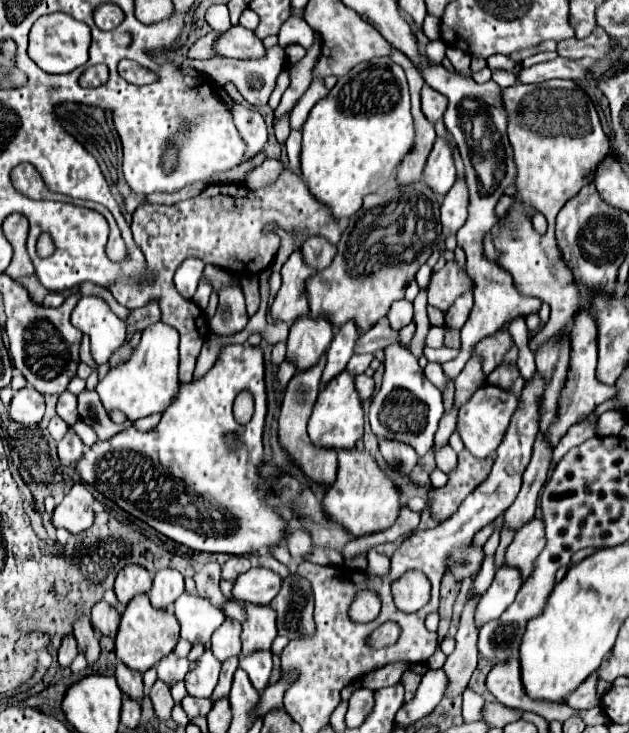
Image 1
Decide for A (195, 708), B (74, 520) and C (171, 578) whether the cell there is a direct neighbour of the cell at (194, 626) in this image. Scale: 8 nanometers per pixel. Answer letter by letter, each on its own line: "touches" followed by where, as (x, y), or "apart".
A: apart
B: apart
C: touches (176, 598)

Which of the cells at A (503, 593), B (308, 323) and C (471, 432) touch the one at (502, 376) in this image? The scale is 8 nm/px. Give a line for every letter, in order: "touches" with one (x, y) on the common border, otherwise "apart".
A: apart
B: apart
C: touches (499, 387)

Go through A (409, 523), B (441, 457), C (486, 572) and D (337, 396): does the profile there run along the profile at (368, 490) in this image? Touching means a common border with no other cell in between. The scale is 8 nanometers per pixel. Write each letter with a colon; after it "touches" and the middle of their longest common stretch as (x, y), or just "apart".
A: touches (393, 523)
B: apart
C: apart
D: touches (346, 449)

